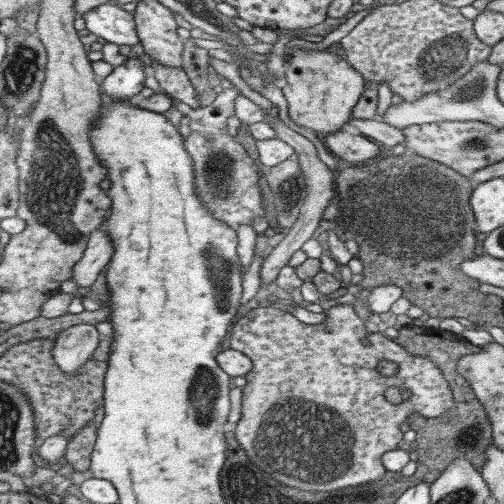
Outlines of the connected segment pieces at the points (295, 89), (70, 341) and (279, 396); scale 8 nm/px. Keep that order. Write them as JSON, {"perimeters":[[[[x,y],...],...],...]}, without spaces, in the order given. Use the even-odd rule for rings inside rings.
{"perimeters":[[[[292,48],[290,64],[281,84],[288,101],[289,118],[300,126],[321,133],[335,133],[346,127],[351,113],[362,97],[365,79],[346,60],[331,50]]],[[[92,324],[73,325],[58,332],[52,348],[56,365],[68,375],[78,375],[80,366],[90,359],[101,338]]],[[[350,304],[336,305],[330,310],[324,312],[325,320],[320,324],[306,324],[298,321],[292,314],[283,312],[278,308],[271,306],[257,307],[245,311],[243,316],[238,321],[233,323],[232,335],[230,338],[230,349],[234,349],[245,353],[246,356],[252,361],[252,368],[245,374],[247,384],[242,388],[242,418],[238,420],[236,428],[234,430],[235,439],[238,444],[245,450],[245,453],[256,460],[256,464],[260,464],[260,468],[270,468],[270,474],[274,474],[276,480],[280,480],[282,484],[286,486],[294,486],[300,490],[305,491],[336,491],[343,490],[350,487],[365,486],[371,484],[374,481],[379,481],[386,474],[382,457],[385,452],[396,450],[398,443],[402,440],[404,429],[406,427],[406,420],[410,414],[420,414],[424,418],[438,418],[444,412],[449,411],[454,404],[454,395],[452,395],[452,389],[448,385],[448,381],[444,379],[442,369],[438,367],[432,359],[428,357],[414,356],[408,353],[402,345],[393,341],[392,338],[386,337],[382,333],[370,333],[364,327],[365,322],[362,321],[357,313],[354,311],[354,307]],[[367,338],[370,344],[362,344],[360,340]],[[382,360],[388,360],[388,362],[394,362],[398,366],[398,373],[394,376],[383,376],[376,370],[377,364],[380,364]],[[390,386],[396,386],[399,390],[408,390],[411,392],[410,398],[407,398],[402,404],[392,404],[386,401],[384,392],[390,388]]]]}

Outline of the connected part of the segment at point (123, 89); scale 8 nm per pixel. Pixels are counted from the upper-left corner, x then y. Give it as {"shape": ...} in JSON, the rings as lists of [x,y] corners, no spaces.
{"shape":[[[128,58],[128,63],[123,64],[114,67],[109,76],[100,80],[101,92],[106,99],[132,102],[145,86],[144,65],[136,58]]]}

